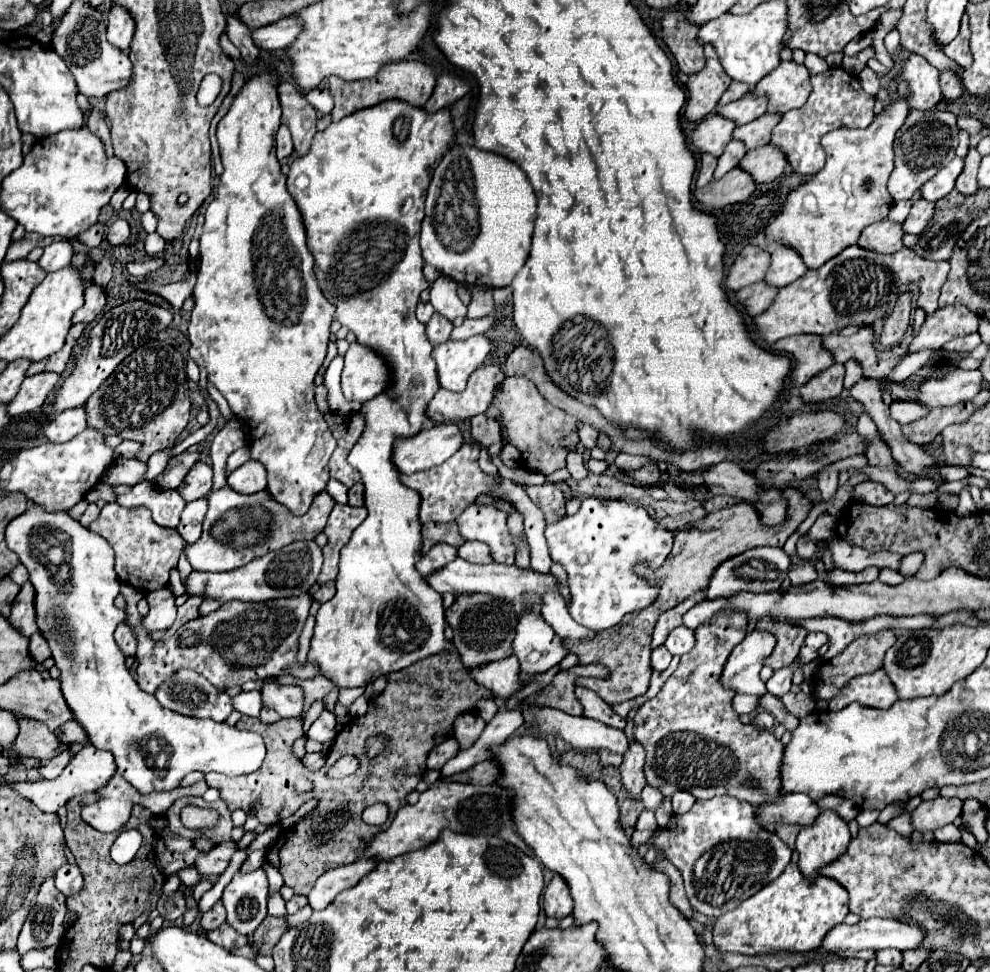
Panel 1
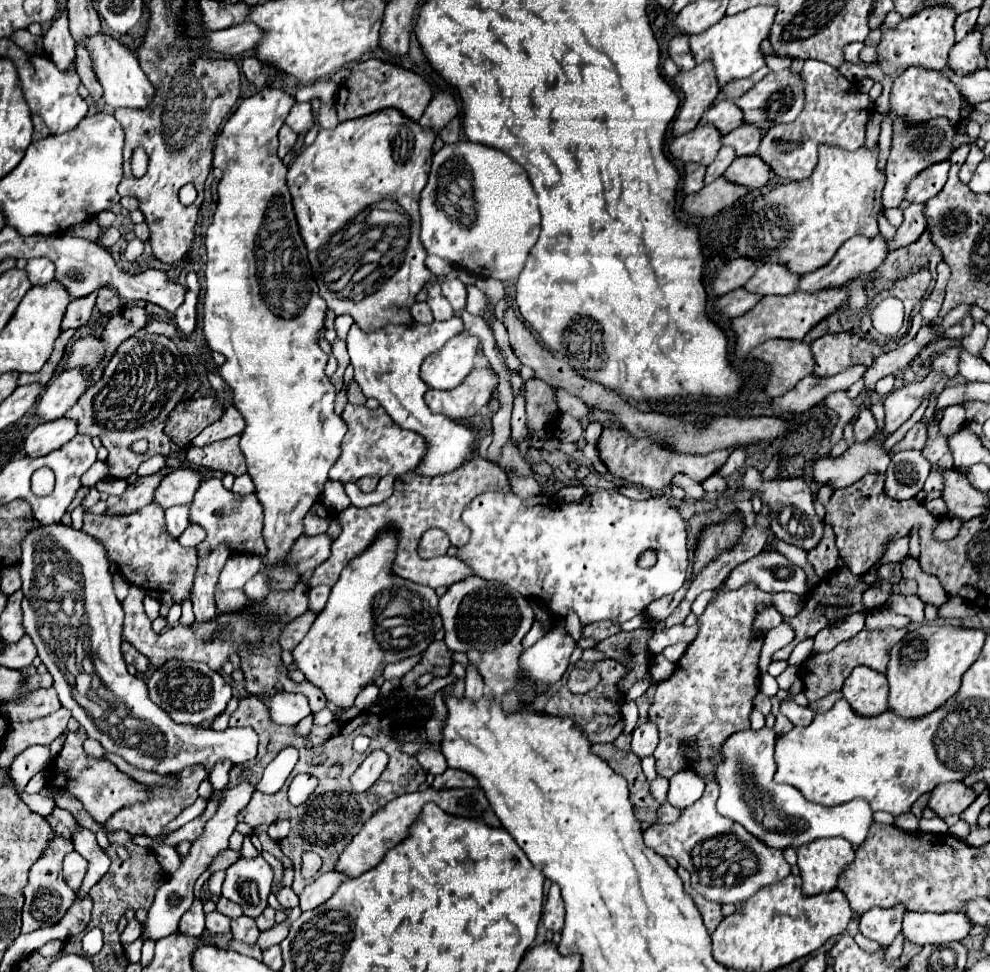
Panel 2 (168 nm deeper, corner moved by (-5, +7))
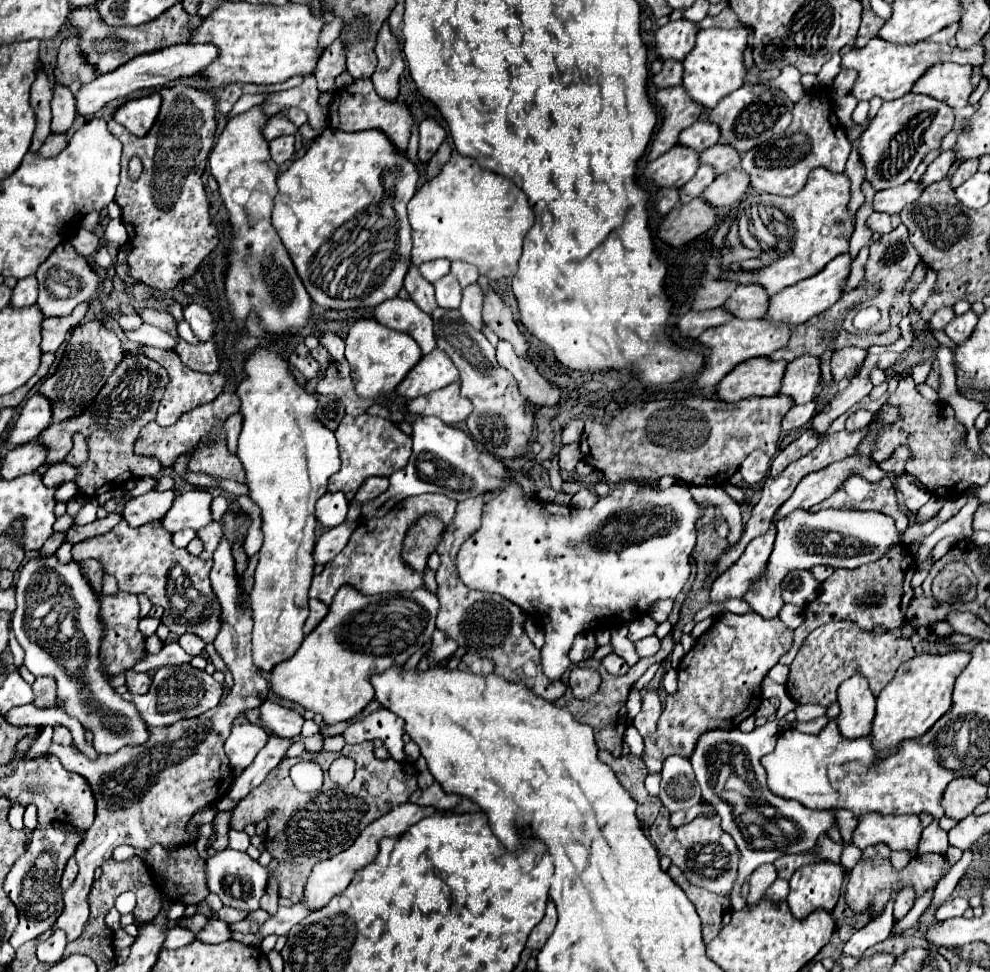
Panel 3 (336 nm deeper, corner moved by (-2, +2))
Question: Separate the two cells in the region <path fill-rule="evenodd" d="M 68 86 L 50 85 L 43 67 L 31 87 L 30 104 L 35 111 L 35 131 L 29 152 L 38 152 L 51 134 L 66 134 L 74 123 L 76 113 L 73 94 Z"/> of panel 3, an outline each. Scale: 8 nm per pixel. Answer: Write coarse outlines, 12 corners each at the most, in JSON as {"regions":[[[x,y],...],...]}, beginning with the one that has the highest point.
{"regions":[[[41,67],[31,87],[36,123],[29,152],[51,135],[52,89]],[[52,85],[51,134],[66,134],[76,117],[68,86]]]}

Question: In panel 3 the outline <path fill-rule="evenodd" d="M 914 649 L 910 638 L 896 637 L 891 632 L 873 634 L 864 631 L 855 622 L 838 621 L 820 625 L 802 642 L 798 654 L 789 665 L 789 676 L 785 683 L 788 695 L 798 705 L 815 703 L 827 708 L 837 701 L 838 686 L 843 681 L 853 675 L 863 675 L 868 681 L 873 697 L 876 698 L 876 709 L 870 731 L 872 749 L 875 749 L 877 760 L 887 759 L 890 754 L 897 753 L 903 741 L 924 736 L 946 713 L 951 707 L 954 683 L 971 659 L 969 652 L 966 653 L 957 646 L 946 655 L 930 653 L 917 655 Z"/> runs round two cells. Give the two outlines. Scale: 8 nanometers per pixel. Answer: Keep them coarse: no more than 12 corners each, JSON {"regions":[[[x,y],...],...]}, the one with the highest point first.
{"regions":[[[855,622],[820,625],[785,683],[827,708],[853,675],[878,698],[917,655],[910,638]],[[916,655],[876,698],[877,760],[951,707],[971,655]]]}

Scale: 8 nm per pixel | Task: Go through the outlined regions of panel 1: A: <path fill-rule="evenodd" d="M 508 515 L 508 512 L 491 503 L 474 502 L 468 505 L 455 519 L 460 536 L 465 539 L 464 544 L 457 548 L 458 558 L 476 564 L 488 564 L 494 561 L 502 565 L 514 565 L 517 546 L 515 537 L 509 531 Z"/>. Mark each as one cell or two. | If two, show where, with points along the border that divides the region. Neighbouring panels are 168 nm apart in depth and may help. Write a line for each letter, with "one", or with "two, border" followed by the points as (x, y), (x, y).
A: two, border (465, 540), (473, 539), (483, 542), (489, 549), (493, 560)

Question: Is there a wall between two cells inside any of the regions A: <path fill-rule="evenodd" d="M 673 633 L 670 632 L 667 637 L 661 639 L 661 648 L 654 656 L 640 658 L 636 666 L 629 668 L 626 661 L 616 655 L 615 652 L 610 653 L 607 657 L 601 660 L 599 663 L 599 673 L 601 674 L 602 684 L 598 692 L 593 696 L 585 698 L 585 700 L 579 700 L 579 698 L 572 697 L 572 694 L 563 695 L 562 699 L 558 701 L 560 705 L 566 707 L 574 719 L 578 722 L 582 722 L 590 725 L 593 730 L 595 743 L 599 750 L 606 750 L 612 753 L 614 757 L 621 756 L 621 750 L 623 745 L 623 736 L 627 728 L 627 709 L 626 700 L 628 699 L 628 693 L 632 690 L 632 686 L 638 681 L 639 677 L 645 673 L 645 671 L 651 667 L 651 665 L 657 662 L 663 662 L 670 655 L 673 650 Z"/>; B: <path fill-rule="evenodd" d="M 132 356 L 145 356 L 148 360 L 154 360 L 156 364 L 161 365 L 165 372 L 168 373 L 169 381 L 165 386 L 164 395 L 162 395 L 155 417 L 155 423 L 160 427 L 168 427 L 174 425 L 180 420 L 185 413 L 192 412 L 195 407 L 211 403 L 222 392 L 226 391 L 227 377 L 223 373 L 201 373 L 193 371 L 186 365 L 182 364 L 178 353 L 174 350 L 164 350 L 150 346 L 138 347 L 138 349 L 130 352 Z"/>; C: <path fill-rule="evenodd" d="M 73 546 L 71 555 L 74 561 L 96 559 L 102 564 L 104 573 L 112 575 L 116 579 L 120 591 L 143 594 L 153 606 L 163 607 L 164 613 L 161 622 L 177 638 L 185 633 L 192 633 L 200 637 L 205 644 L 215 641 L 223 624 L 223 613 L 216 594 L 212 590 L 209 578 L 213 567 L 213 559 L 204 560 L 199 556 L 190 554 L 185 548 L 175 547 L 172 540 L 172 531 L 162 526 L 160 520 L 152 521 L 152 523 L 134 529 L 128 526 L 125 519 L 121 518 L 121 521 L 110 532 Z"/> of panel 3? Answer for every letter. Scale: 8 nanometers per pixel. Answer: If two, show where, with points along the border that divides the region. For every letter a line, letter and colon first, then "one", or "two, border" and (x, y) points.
A: two, border (600, 668), (605, 668), (615, 675), (623, 674), (629, 668)
B: one
C: one

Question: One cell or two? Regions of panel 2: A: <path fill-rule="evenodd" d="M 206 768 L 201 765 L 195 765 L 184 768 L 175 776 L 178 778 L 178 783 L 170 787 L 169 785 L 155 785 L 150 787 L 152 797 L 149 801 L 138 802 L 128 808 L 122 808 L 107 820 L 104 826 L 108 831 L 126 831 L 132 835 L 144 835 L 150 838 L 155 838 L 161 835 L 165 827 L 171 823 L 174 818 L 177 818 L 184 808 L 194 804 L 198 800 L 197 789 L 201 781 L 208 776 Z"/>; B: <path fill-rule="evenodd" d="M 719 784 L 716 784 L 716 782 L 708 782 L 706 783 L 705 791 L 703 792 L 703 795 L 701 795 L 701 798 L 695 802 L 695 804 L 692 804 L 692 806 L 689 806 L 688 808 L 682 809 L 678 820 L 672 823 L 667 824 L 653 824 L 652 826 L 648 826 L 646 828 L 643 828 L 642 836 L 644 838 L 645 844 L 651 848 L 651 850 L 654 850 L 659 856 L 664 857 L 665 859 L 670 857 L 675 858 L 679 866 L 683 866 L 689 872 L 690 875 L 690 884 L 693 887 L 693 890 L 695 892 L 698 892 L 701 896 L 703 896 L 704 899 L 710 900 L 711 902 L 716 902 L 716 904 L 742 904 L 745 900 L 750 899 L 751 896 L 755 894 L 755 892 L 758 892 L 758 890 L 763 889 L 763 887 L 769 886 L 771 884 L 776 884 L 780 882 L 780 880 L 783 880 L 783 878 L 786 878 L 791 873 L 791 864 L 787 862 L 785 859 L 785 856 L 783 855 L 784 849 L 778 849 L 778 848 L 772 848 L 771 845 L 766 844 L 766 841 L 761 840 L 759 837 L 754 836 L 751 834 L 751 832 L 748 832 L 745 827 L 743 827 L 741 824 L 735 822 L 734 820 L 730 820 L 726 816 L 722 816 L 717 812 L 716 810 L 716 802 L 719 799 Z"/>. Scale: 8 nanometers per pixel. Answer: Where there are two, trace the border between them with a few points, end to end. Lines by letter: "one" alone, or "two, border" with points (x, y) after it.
A: one
B: one

